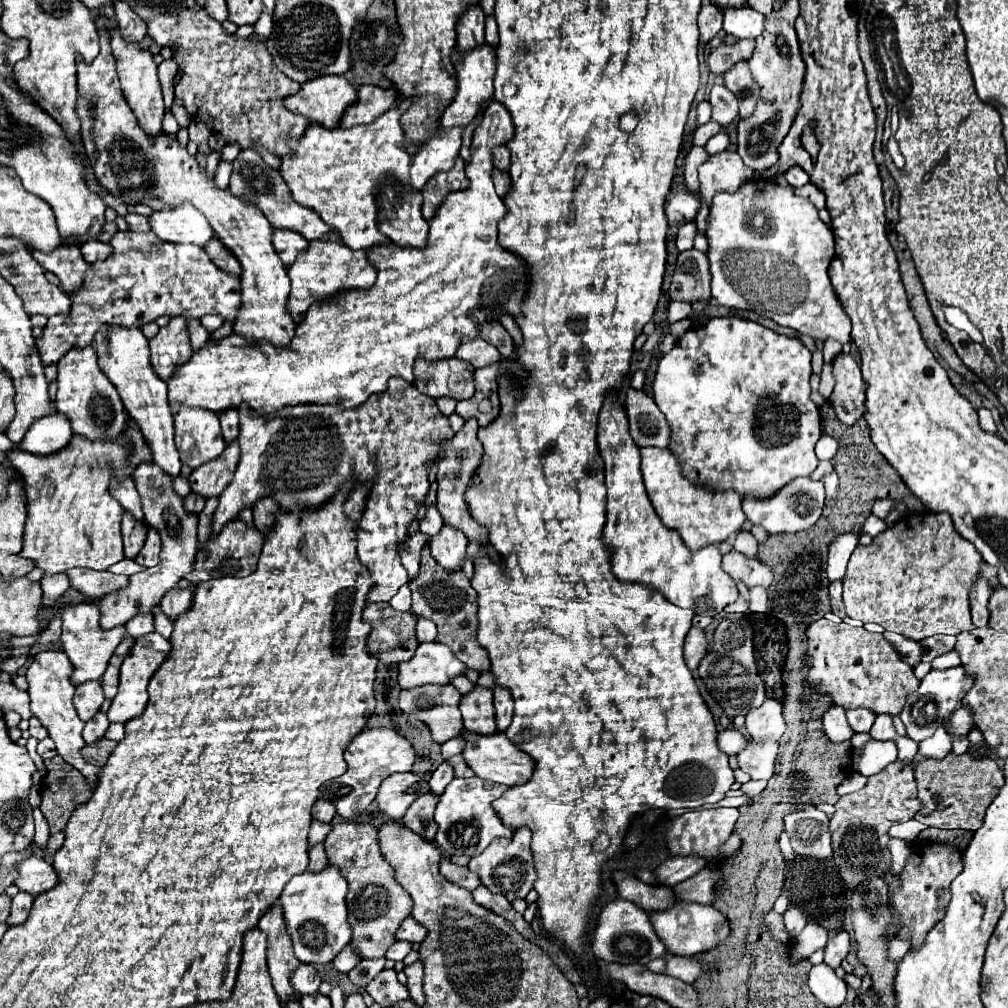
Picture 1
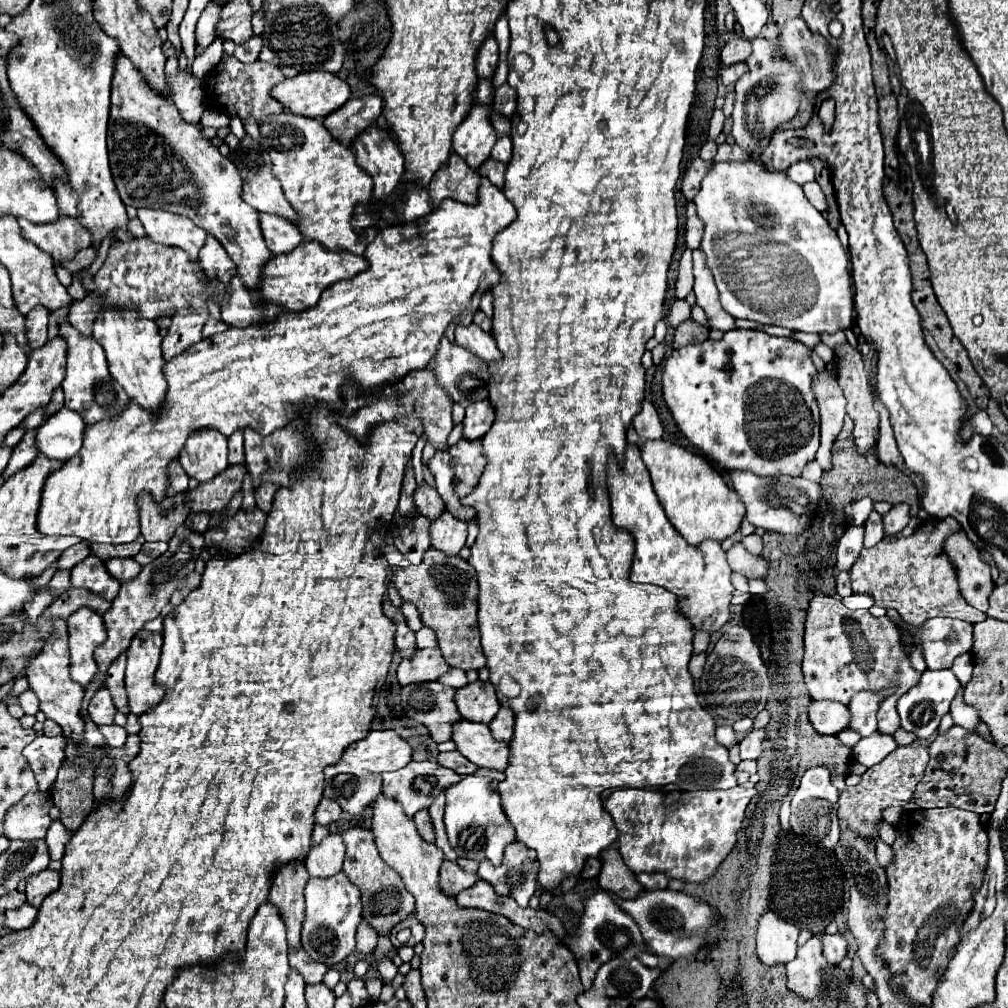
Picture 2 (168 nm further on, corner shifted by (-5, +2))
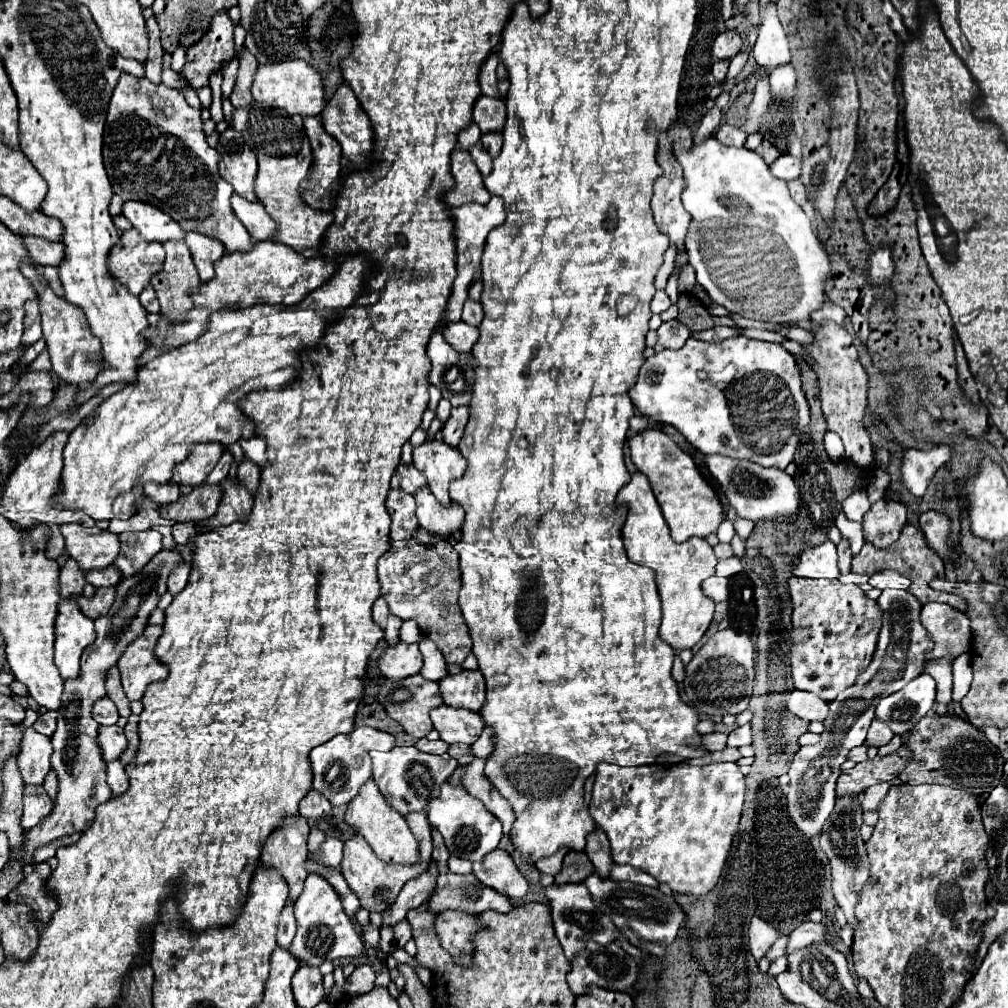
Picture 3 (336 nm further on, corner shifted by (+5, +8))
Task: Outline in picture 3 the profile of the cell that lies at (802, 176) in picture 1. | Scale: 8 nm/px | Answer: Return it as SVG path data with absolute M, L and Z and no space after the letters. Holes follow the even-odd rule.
M782 153L772 165L770 171L774 173L774 177L782 179L782 181L792 181L800 177L800 161L796 157L792 157L790 153Z

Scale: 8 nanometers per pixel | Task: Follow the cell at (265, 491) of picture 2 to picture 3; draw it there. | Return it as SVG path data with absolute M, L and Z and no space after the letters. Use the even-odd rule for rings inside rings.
M244 459L238 465L238 481L242 485L246 485L246 489L250 493L254 493L258 489L258 483L260 483L260 467L254 465L250 459Z

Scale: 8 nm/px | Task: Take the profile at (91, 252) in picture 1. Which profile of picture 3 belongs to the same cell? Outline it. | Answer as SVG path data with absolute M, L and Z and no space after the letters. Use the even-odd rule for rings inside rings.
M24 237L24 247L28 249L30 257L38 261L40 265L58 265L64 257L64 245L62 243L52 243L52 241L42 241L38 237Z

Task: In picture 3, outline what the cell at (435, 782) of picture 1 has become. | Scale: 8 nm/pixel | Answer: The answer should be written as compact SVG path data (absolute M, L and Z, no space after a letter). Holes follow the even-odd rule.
M432 829L432 839L434 839L434 853L432 853L432 861L438 867L438 879L436 879L436 887L434 893L430 895L426 909L430 909L432 913L442 913L446 909L460 909L460 911L468 911L472 915L480 915L484 911L498 911L498 913L508 913L512 909L512 903L506 895L494 891L494 889L486 889L486 885L482 885L472 873L470 875L456 875L448 869L448 849L440 837L440 833L436 829Z

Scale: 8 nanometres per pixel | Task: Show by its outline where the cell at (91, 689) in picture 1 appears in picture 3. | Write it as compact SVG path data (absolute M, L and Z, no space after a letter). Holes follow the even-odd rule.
M108 697L96 701L96 705L94 705L94 719L100 725L114 725L118 721L118 717L120 717L118 709L116 709L116 705Z

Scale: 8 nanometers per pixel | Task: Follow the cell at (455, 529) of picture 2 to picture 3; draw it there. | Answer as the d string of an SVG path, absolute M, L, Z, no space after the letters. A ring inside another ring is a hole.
M418 489L418 493L414 493L416 499L416 517L422 529L426 529L428 533L440 535L440 537L450 537L452 531L458 531L464 523L464 509L458 503L452 505L442 505L436 501L436 497L432 495L432 491L428 489Z

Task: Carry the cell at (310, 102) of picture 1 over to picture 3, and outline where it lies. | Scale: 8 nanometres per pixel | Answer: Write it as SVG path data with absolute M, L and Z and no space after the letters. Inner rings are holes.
M280 61L278 65L258 65L252 81L252 97L264 101L270 107L286 109L290 115L298 113L302 117L318 115L324 109L324 87L316 69L306 61Z

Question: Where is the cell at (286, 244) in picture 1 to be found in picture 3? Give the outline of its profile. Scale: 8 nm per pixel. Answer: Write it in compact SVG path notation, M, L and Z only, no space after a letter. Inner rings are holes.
M234 193L230 197L230 207L254 241L272 241L270 237L276 231L276 223L260 201L246 201L242 195Z

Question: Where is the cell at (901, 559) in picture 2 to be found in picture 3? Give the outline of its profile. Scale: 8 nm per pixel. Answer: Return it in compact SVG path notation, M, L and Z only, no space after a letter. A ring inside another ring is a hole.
M906 525L906 527L902 529L902 535L900 535L900 539L898 539L894 545L890 545L890 547L886 547L886 549L876 549L874 545L868 543L868 545L862 547L860 555L856 555L856 557L852 559L852 571L854 571L854 573L872 575L872 573L884 571L884 569L894 569L894 571L898 571L898 573L910 577L910 579L912 579L910 591L912 591L912 593L918 597L918 601L922 601L922 603L938 601L938 603L948 603L948 605L952 605L952 607L958 609L958 611L964 611L964 609L966 609L966 601L964 601L962 597L952 595L952 593L942 593L942 591L930 589L930 585L928 585L930 579L934 579L934 577L938 577L938 575L944 575L944 563L942 563L942 559L926 545L924 533L922 533L920 529L916 529L916 527L912 527L912 525Z

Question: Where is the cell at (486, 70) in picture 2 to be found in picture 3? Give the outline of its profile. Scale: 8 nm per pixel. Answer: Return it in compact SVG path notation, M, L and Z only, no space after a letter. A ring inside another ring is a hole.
M492 53L488 57L488 61L482 65L482 71L480 71L480 87L482 87L482 93L484 95L496 97L496 99L504 99L498 93L498 85L496 85L496 65L498 65L498 55Z

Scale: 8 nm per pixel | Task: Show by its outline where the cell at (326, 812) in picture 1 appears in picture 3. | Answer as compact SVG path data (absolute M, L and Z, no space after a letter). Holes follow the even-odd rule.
M310 789L310 793L300 801L300 815L306 819L320 819L328 815L330 809L330 801L326 801L326 797L322 797L316 789Z

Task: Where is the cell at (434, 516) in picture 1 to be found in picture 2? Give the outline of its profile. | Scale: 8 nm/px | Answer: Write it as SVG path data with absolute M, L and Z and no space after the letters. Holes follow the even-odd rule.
M422 485L422 487L416 489L416 493L414 493L414 503L416 503L420 515L428 517L430 521L438 519L438 517L442 515L442 511L444 511L444 501L442 501L442 497L438 495L436 489L432 489L432 487L428 487L428 485Z

